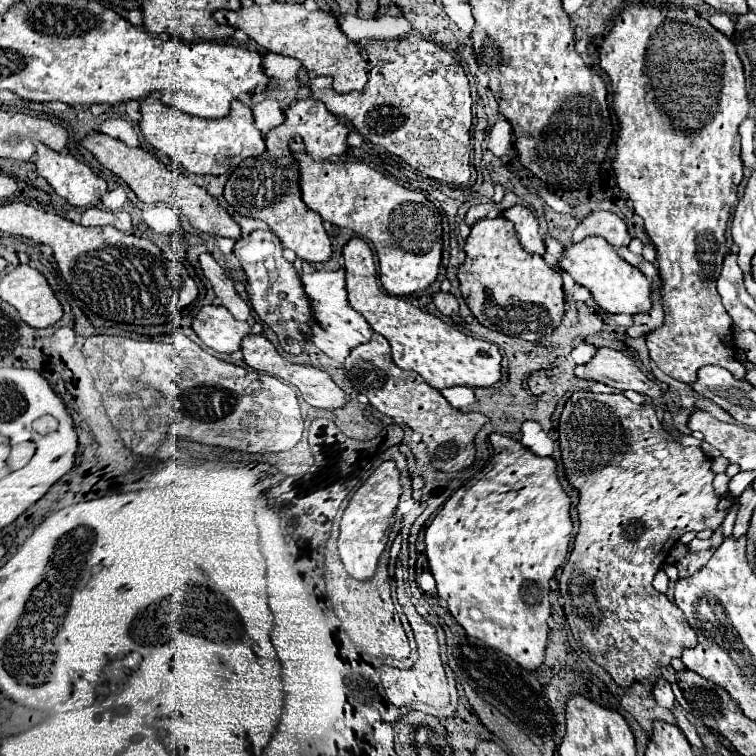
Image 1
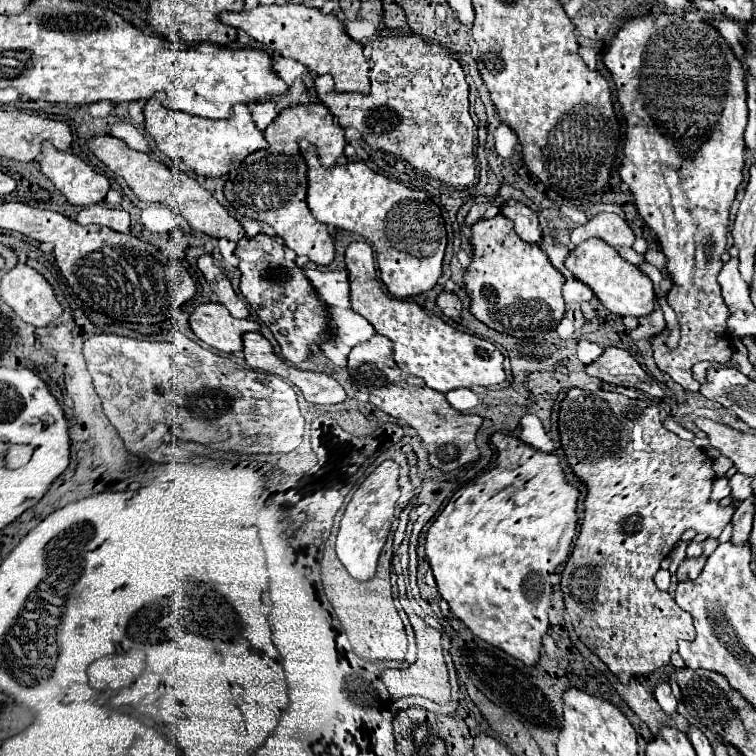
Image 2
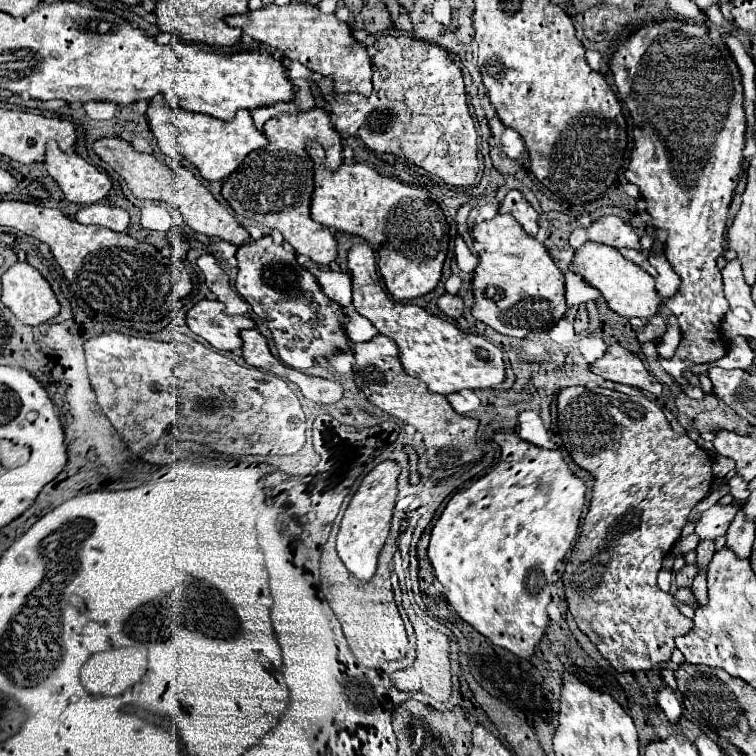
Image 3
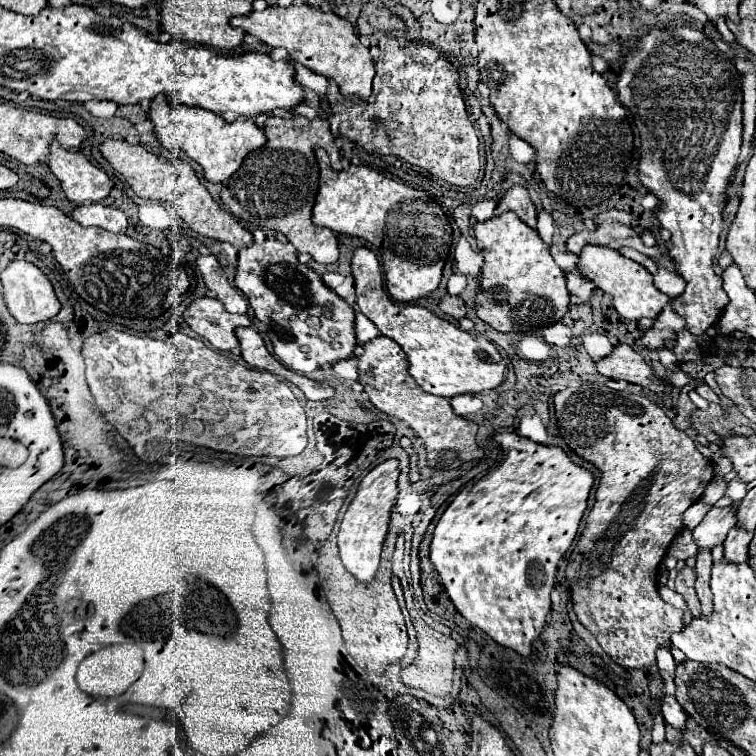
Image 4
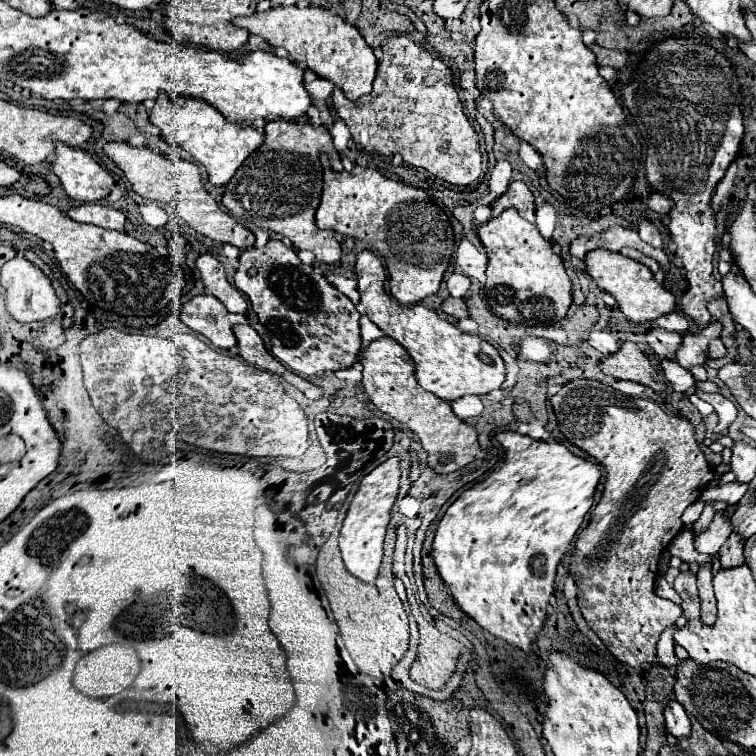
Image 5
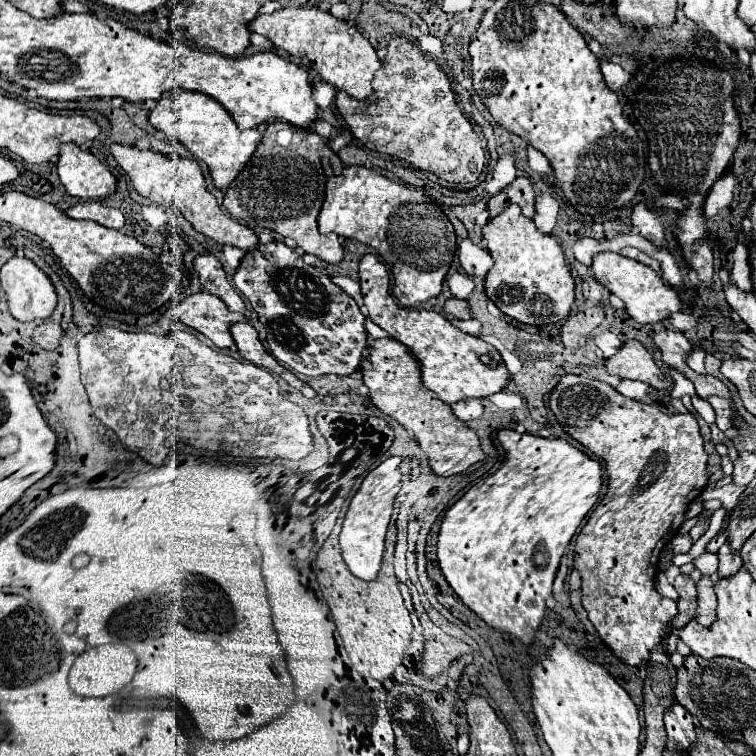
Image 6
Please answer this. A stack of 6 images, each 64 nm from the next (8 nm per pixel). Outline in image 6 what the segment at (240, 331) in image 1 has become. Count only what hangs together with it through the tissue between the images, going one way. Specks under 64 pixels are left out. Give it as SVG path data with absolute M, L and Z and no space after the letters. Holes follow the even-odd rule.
M196 292L176 304L176 316L186 326L202 332L218 348L230 348L234 344L230 336L230 324L246 322L240 312L230 312L226 304L208 292Z

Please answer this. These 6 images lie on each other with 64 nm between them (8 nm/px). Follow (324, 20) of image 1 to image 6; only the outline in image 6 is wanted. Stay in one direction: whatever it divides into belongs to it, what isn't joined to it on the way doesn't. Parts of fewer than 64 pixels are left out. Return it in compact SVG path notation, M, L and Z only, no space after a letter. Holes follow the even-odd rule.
M288 6L274 14L260 14L256 20L252 20L250 30L270 38L276 48L284 48L290 56L300 58L304 68L316 70L322 80L330 82L336 90L344 90L356 100L364 100L372 94L370 82L376 70L382 66L380 58L376 56L372 44L358 32L358 28L346 20L334 18L330 12L320 8L306 10L300 6Z

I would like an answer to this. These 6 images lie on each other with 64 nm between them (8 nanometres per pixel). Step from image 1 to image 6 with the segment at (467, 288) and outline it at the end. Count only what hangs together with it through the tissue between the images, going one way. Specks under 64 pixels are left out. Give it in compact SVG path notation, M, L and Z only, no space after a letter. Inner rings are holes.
M512 204L484 226L484 240L486 240L486 248L490 250L490 254L494 258L494 266L486 274L486 296L504 314L512 316L514 320L518 320L522 324L532 324L532 326L556 324L568 316L570 306L574 304L576 284L574 284L570 268L564 260L564 252L554 236L540 232L536 228L536 224L530 218L526 218L516 204Z

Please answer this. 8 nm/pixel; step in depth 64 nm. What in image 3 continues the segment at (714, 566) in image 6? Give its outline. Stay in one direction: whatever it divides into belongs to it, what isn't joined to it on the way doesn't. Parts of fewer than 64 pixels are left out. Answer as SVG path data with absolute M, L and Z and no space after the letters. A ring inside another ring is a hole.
M690 534L690 536L682 536L674 546L672 546L672 554L674 556L686 556L688 552L692 552L698 546L698 536Z

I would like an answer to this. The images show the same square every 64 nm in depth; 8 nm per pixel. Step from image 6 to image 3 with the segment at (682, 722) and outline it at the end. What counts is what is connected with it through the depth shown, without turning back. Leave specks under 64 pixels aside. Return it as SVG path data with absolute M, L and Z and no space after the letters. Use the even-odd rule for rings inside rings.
M662 688L658 692L658 706L662 708L662 712L670 720L670 724L678 724L680 722L682 706L680 706L680 700L676 698L676 694L670 688Z

